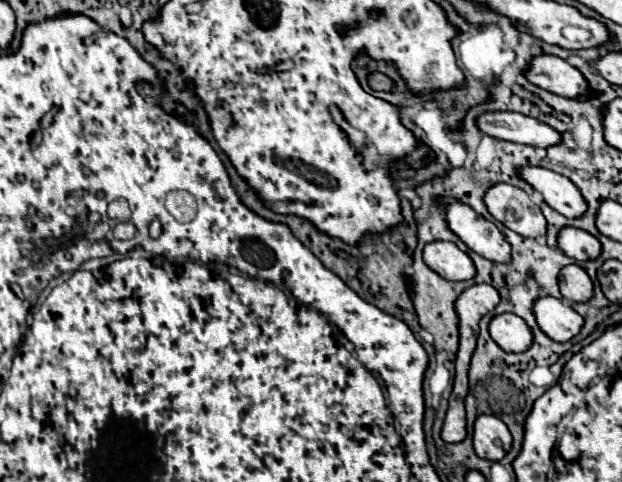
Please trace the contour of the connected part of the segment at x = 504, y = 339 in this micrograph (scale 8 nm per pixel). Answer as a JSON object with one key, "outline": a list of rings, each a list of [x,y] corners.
{"outline":[[[513,313],[495,315],[489,323],[489,335],[503,351],[509,351],[509,353],[525,351],[533,339],[527,323]]]}

